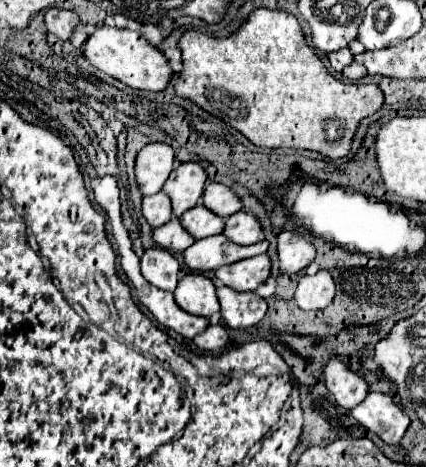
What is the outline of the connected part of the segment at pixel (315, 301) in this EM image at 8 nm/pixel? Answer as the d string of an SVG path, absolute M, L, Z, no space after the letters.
M319 271L315 275L303 275L299 279L295 301L303 311L323 309L331 303L335 295L335 281L329 271Z

